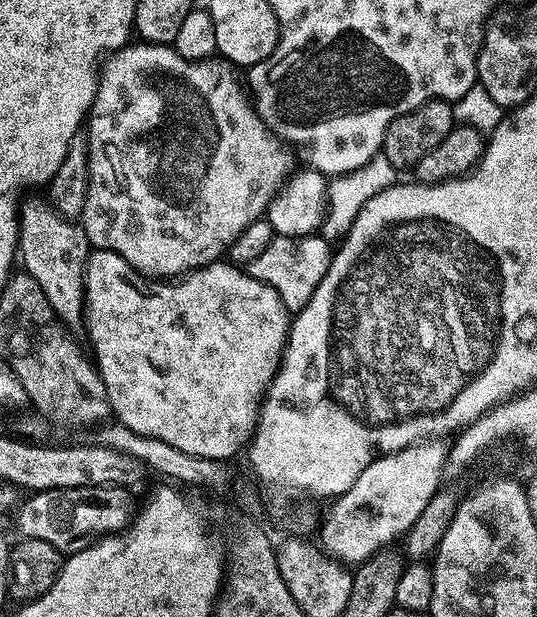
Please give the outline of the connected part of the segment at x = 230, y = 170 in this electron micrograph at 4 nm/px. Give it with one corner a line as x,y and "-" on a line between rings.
135,41
126,47
120,47
106,60
99,78
99,92
96,93
89,112
91,131
89,130
87,135
91,176
89,197
85,197
81,226
85,229
92,248
112,251
125,257
129,265
133,265
148,277
182,277
196,267
208,267
210,263
220,262
230,252
241,229
264,218
272,196
282,186
284,179
292,174
291,155
260,122
240,76
238,79
235,74
236,68
222,58
212,57
199,62
186,60
178,55
173,46
162,43

